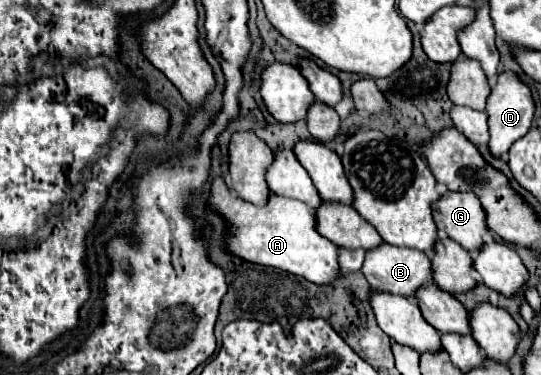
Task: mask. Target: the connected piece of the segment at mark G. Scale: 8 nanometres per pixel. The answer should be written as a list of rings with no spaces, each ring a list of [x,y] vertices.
[[[449,191],[433,203],[433,219],[439,231],[457,241],[469,253],[477,253],[489,233],[485,211],[479,199],[471,193]]]

